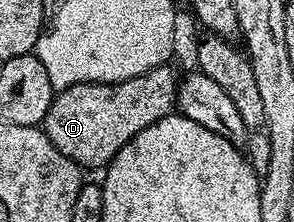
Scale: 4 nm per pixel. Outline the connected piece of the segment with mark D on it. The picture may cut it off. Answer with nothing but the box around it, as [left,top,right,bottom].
[42,64,178,171]

